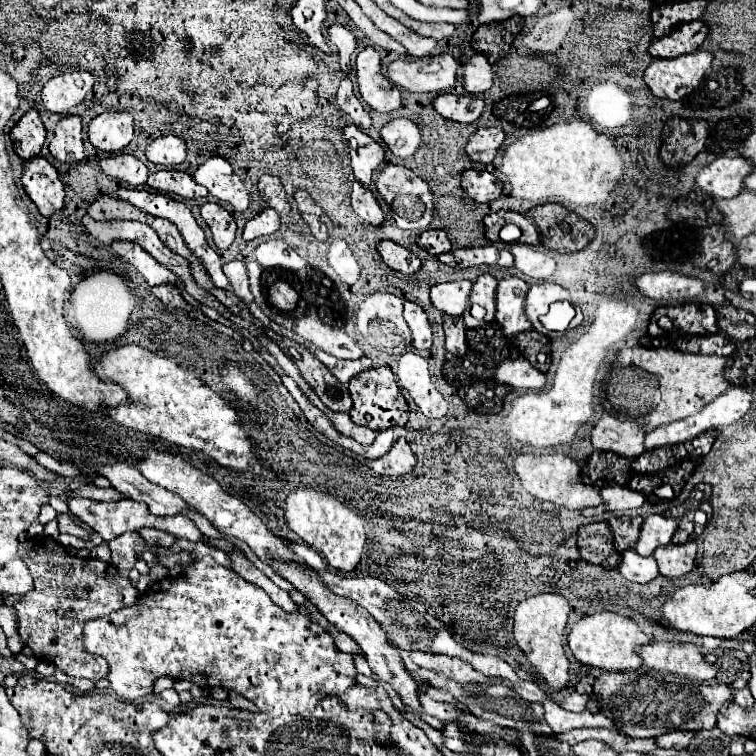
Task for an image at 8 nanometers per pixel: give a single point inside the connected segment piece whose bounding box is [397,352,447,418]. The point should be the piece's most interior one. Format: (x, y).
(413, 372)

